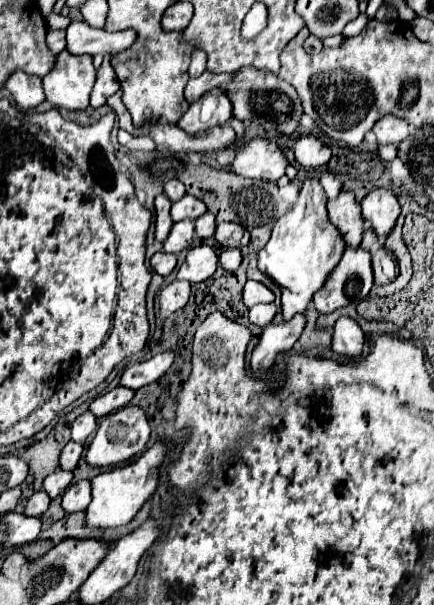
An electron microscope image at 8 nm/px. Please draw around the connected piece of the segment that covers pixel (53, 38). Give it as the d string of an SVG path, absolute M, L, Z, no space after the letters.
M48 31L46 35L46 45L52 53L58 53L60 49L66 47L66 37L64 37L64 31Z

